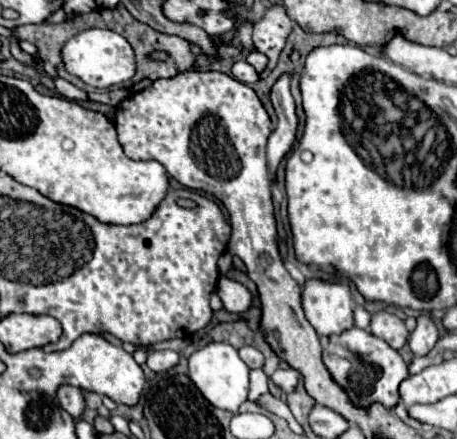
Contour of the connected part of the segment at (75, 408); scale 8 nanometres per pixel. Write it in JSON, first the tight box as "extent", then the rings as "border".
{"extent":[57,385,85,419],"border":[[[61,385],[57,391],[57,399],[59,405],[73,417],[73,419],[81,419],[83,411],[85,411],[85,397],[83,391],[79,387],[71,387],[71,385]]]}

